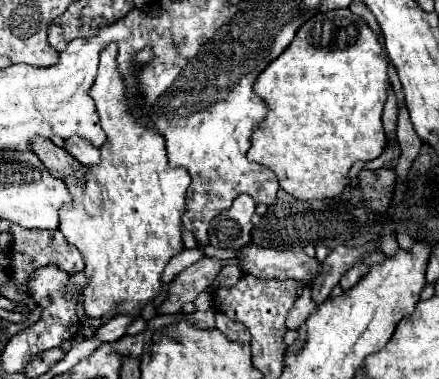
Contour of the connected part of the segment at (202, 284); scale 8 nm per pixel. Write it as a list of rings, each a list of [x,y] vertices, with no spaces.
[[[202,258],[184,272],[180,272],[168,290],[166,300],[156,308],[158,314],[176,314],[186,302],[194,302],[202,290],[206,290],[216,274],[220,272],[222,262],[216,258]]]

